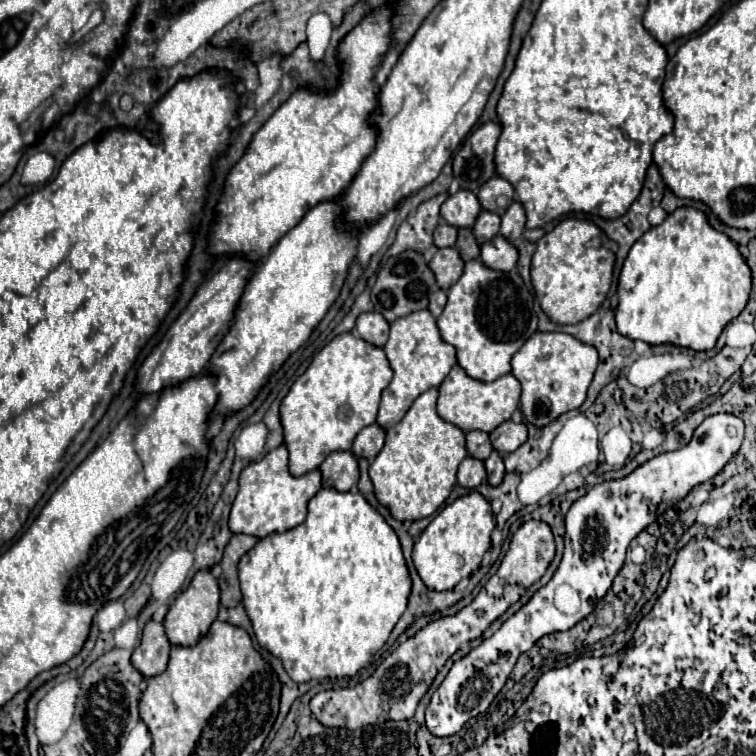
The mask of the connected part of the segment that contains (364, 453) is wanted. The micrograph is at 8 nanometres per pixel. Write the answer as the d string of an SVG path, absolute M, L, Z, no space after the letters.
M370 424L362 428L354 440L352 454L356 458L368 458L368 460L374 458L384 446L384 436L386 436L386 430L380 428L378 424Z

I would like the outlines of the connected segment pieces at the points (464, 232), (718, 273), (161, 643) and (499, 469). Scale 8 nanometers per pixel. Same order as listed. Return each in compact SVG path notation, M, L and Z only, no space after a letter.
M460 228L456 238L456 250L464 262L480 258L480 246L476 244L476 238L470 228Z
M678 208L630 248L618 276L616 330L630 340L642 340L650 346L674 344L694 352L712 350L724 326L744 310L750 296L750 282L752 272L740 256L738 246L726 234L714 230L700 210Z
M150 620L144 626L140 646L132 652L132 666L144 676L152 678L160 672L164 672L170 656L170 642L166 638L164 626L160 622Z
M492 452L488 460L484 460L484 466L486 466L486 482L490 486L498 486L504 478L504 462L502 462L502 456L498 452Z

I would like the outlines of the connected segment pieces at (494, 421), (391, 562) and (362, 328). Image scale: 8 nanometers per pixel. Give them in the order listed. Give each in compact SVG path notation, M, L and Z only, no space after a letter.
M454 366L450 374L444 378L444 382L438 386L438 402L436 412L442 420L458 426L462 432L470 430L482 430L492 432L502 422L510 420L512 412L518 408L520 402L520 382L512 376L500 376L494 382L480 382L470 376L460 366Z
M322 488L308 502L306 520L282 534L270 534L238 564L242 604L260 648L276 656L294 682L354 676L384 646L410 596L410 576L394 530L360 492Z
M364 312L356 320L356 332L362 340L366 340L372 346L382 348L388 340L388 328L390 324L380 316L378 312Z

